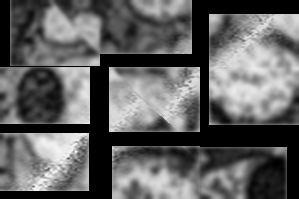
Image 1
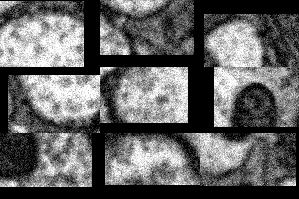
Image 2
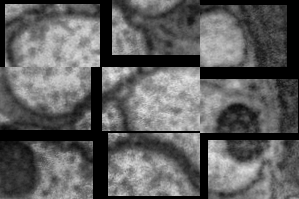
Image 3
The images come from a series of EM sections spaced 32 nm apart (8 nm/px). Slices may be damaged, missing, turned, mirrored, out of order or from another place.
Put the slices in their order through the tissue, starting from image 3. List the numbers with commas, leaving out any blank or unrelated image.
3, 2, 1

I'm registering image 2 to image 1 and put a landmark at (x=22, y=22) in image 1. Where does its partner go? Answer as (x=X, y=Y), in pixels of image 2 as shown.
(x=283, y=51)

